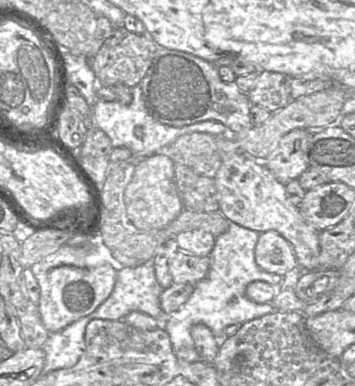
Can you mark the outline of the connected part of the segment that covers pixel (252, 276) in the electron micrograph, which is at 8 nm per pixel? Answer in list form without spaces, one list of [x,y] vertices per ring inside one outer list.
[[[230,222],[228,230],[215,238],[214,248],[209,255],[207,275],[195,284],[194,291],[187,301],[177,311],[166,316],[164,329],[174,351],[194,347],[191,328],[195,324],[206,325],[215,338],[218,338],[225,334],[225,328],[230,325],[244,324],[277,311],[272,303],[256,303],[246,296],[246,288],[251,282],[264,281],[279,287],[284,279],[283,276],[262,270],[256,264],[255,247],[259,235],[259,232]]]

